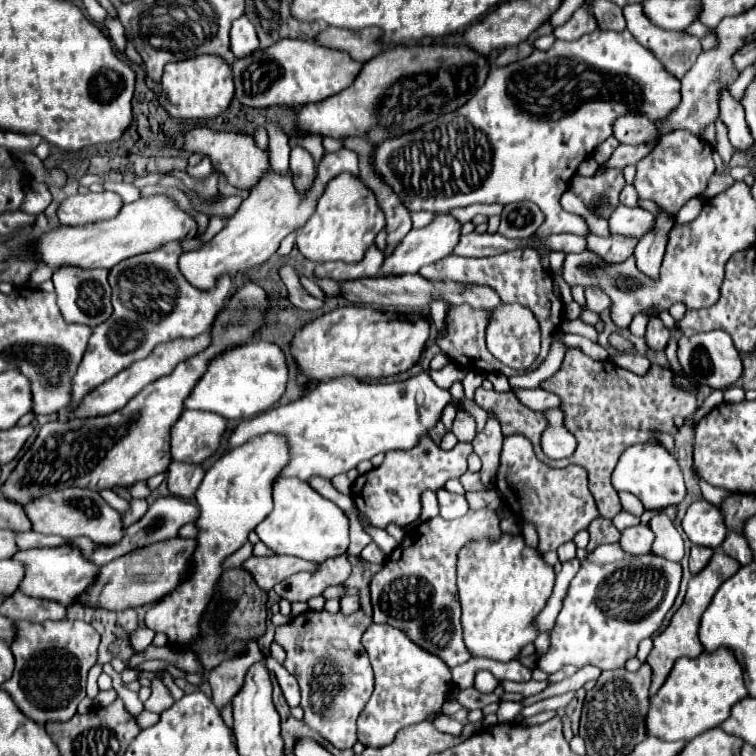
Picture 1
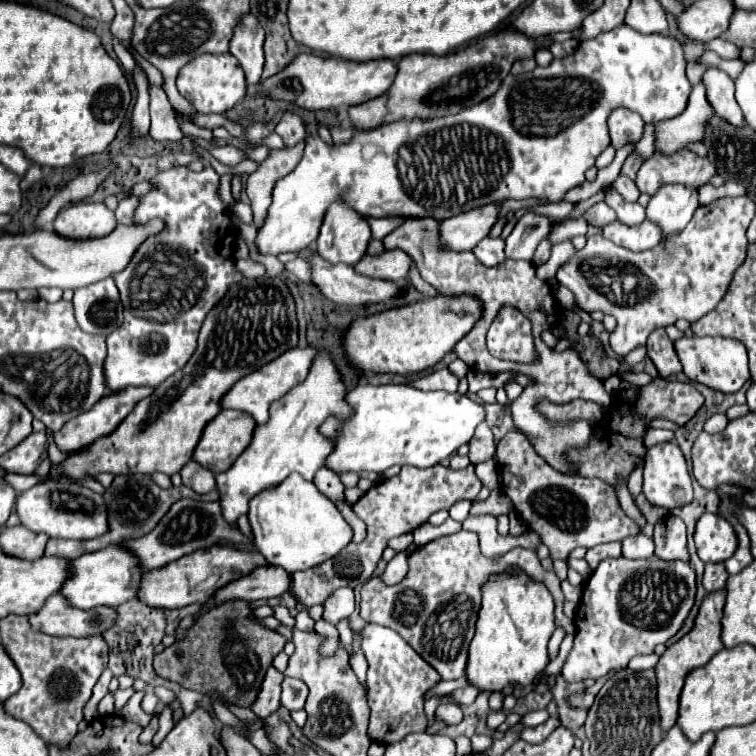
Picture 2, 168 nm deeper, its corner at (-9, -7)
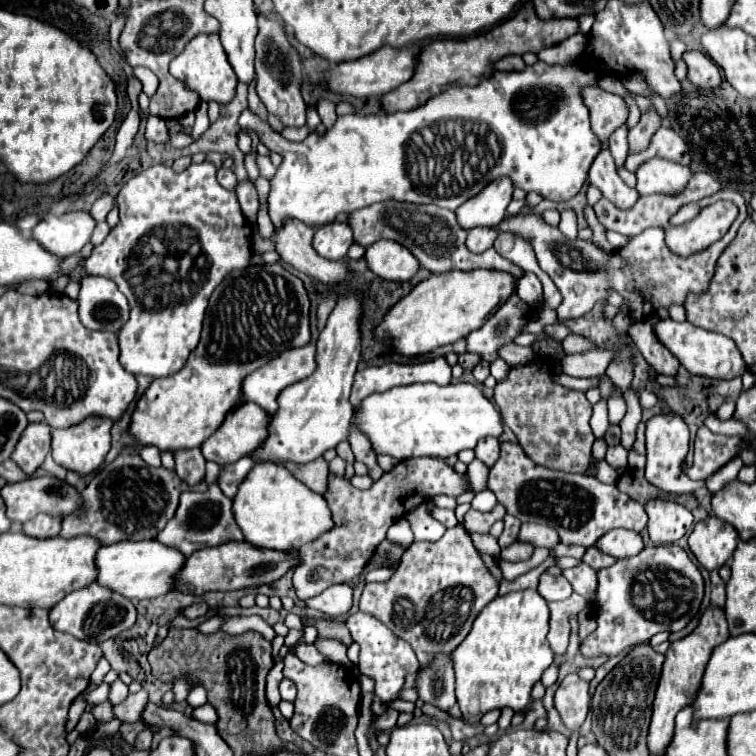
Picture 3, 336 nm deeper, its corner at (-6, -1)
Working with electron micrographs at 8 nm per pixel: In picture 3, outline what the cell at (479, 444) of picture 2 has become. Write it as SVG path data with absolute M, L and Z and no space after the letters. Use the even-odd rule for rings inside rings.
M482 438L478 442L478 446L474 448L476 452L476 458L482 460L484 464L492 466L496 460L498 460L498 454L500 454L500 444L496 438Z

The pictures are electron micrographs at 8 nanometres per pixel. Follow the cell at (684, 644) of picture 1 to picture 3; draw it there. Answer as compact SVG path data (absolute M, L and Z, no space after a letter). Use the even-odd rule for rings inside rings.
M710 604L706 608L706 612L702 614L698 626L688 636L670 644L666 658L664 658L664 666L662 666L662 674L660 674L660 682L658 682L658 690L656 690L656 700L652 706L652 722L650 722L650 734L648 734L648 748L652 754L662 754L664 746L668 746L668 742L674 734L674 718L676 718L678 710L682 710L684 706L688 706L692 702L692 696L698 690L698 684L702 682L704 668L710 660L714 646L726 642L728 638L730 638L730 634L728 634L724 610Z

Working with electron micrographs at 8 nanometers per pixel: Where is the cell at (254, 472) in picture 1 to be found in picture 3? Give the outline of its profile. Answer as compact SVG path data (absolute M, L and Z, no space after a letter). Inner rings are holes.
M342 296L338 304L334 306L326 328L320 332L316 342L316 370L308 378L302 378L294 382L292 386L284 388L278 396L278 410L270 416L268 422L268 436L266 440L250 452L250 458L254 458L256 464L260 462L272 462L278 466L292 464L308 464L316 458L320 458L326 450L336 448L338 442L348 440L350 434L350 418L352 418L352 404L350 404L350 390L354 382L354 374L360 362L360 332L358 332L358 318L360 318L360 302L356 296Z

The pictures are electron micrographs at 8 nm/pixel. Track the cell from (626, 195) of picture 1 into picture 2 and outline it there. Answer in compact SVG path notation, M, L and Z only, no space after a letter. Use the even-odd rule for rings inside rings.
M619 176L619 178L613 182L613 186L615 186L617 192L619 192L625 200L629 200L629 202L635 202L635 200L639 198L639 188L637 188L635 182L633 182L631 178L627 178L627 176Z

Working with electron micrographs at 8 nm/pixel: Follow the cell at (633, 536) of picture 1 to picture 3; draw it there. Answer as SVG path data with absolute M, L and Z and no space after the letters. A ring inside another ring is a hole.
M610 530L598 540L598 548L604 554L610 554L614 558L630 558L636 556L642 548L642 536L632 530Z

